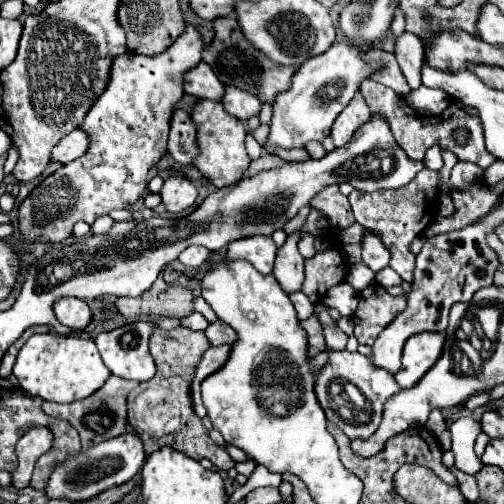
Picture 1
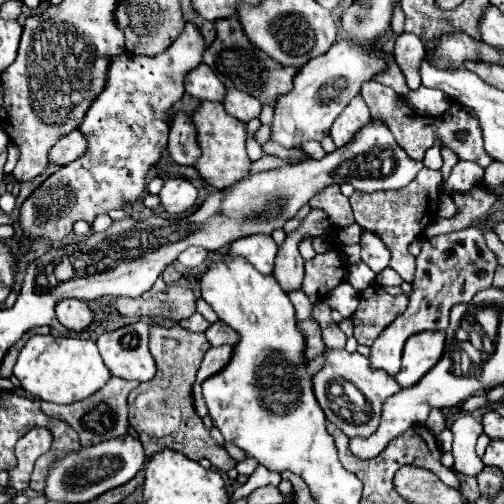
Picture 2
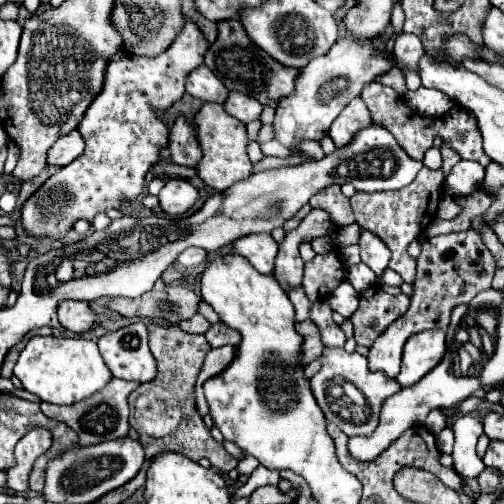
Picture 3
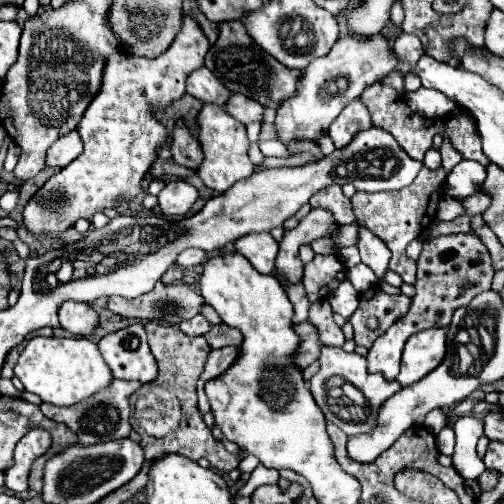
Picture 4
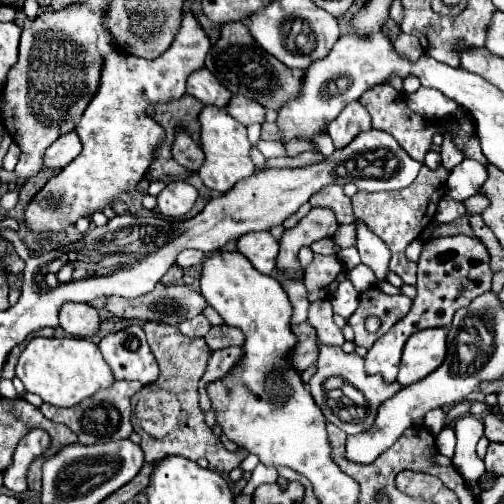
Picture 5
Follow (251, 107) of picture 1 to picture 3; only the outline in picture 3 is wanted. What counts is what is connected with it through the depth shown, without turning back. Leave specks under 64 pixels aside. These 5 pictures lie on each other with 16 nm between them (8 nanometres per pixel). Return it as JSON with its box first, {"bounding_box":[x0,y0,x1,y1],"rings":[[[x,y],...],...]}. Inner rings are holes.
{"bounding_box":[224,92,262,124],"rings":[[[230,92],[224,110],[230,112],[236,120],[240,120],[242,124],[250,124],[252,120],[260,120],[262,114],[262,104],[252,100],[250,96],[242,94],[242,92]]]}

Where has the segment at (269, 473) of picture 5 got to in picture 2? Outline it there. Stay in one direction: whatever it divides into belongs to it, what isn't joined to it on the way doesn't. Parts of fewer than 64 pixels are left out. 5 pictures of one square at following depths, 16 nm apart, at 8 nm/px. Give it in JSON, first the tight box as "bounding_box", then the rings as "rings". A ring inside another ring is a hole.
{"bounding_box":[232,466,280,500],"rings":[[[258,466],[254,472],[252,472],[252,476],[248,478],[248,482],[244,484],[244,486],[240,486],[234,494],[232,494],[232,500],[240,500],[240,498],[246,498],[248,494],[252,494],[258,486],[278,486],[280,484],[280,474],[278,472],[272,472],[272,470],[268,470],[268,468],[264,468],[264,466]]]}

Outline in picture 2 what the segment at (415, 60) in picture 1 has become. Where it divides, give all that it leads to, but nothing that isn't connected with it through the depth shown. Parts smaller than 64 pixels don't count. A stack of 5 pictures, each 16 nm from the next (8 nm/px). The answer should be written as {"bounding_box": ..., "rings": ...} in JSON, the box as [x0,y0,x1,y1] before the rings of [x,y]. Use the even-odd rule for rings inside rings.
{"bounding_box":[394,32,426,90],"rings":[[[404,32],[396,38],[394,56],[396,56],[396,62],[406,76],[406,84],[410,90],[420,88],[420,84],[422,84],[418,68],[420,68],[420,60],[424,58],[424,54],[426,54],[426,50],[424,50],[418,36]]]}

